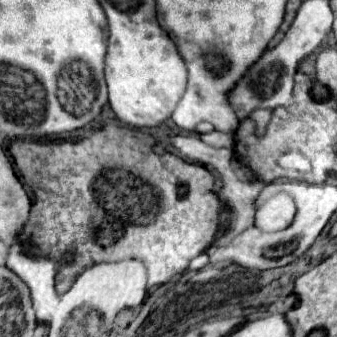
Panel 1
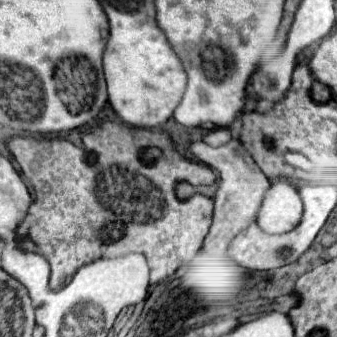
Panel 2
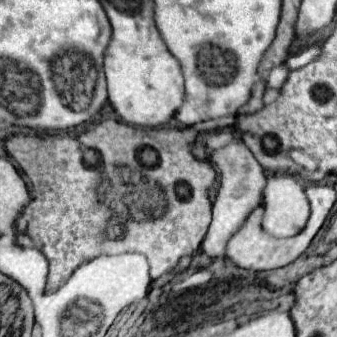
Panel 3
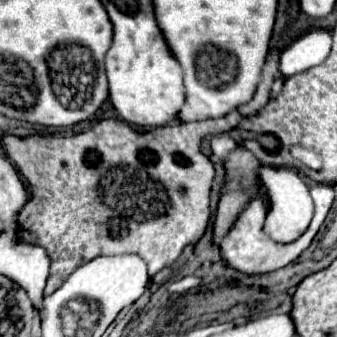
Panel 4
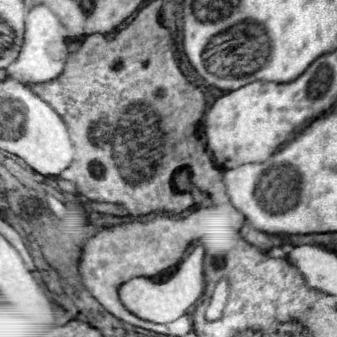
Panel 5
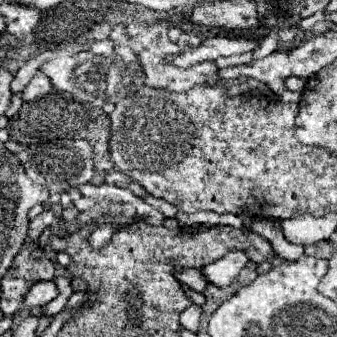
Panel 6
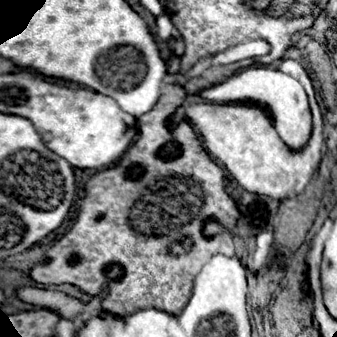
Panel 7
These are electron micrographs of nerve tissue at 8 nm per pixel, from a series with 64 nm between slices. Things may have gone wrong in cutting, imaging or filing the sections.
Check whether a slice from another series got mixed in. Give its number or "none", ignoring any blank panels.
6

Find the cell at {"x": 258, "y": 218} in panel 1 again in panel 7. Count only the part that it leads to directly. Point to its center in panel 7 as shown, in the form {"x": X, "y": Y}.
{"x": 285, "y": 97}

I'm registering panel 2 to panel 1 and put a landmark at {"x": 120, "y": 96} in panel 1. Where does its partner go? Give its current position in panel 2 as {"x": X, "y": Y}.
{"x": 120, "y": 96}

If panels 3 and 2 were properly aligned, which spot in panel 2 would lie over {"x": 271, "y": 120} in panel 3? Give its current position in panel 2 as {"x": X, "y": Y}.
{"x": 271, "y": 120}

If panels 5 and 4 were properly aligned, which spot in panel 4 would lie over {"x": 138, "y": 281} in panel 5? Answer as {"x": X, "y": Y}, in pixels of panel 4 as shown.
{"x": 270, "y": 226}

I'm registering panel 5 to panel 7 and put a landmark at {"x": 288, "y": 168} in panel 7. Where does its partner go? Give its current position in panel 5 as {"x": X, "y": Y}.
{"x": 99, "y": 266}

